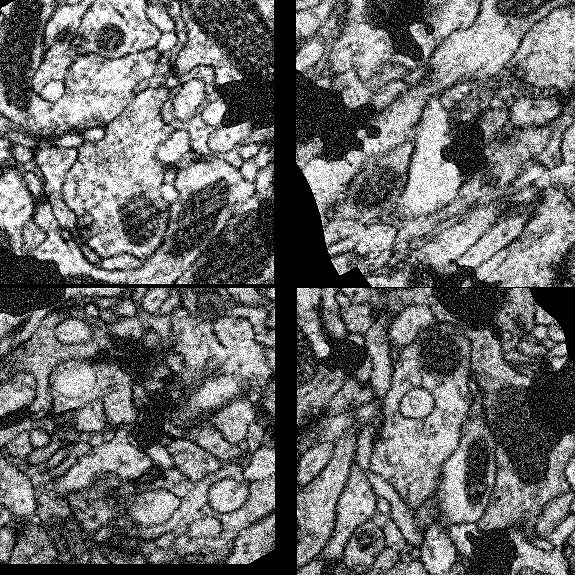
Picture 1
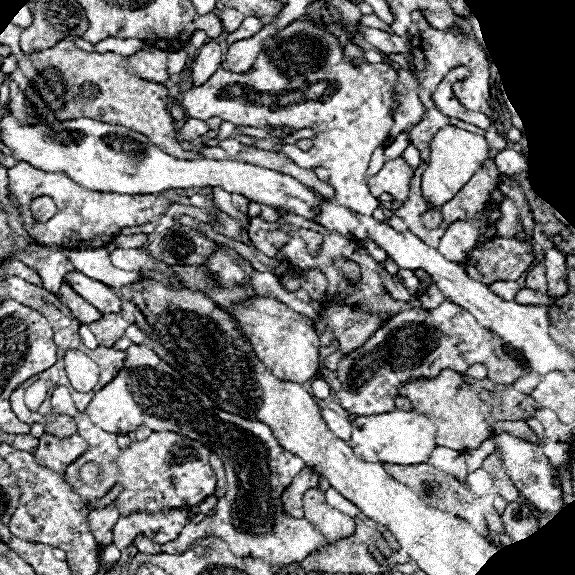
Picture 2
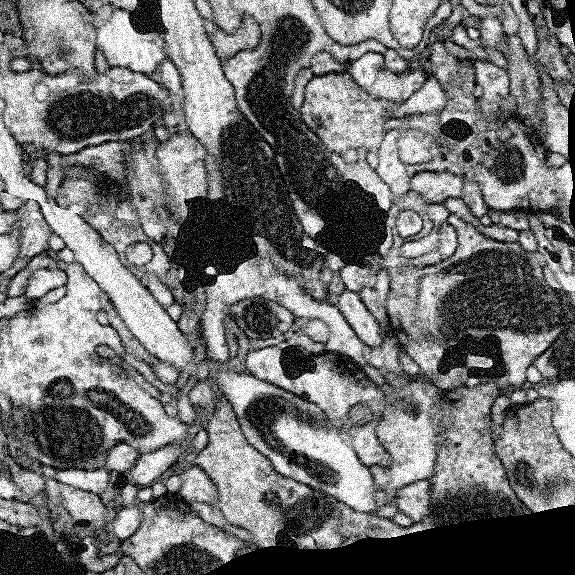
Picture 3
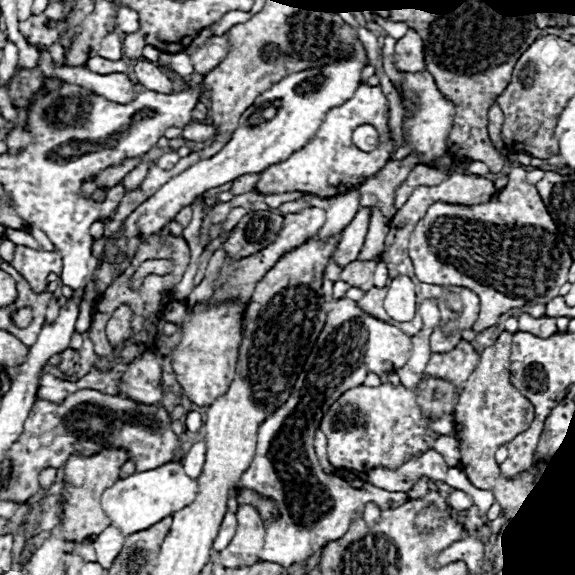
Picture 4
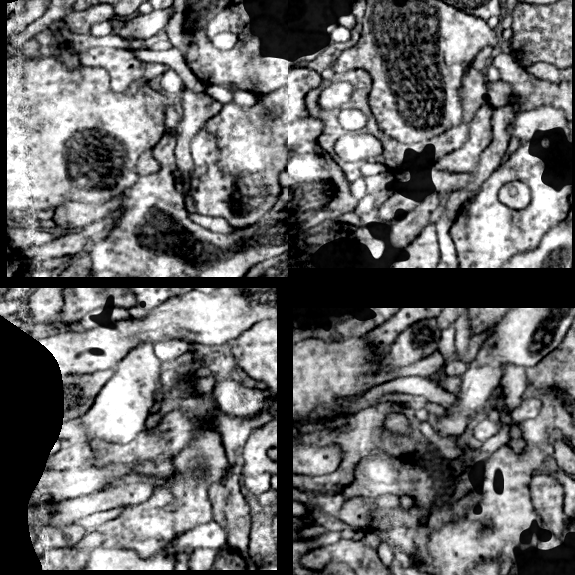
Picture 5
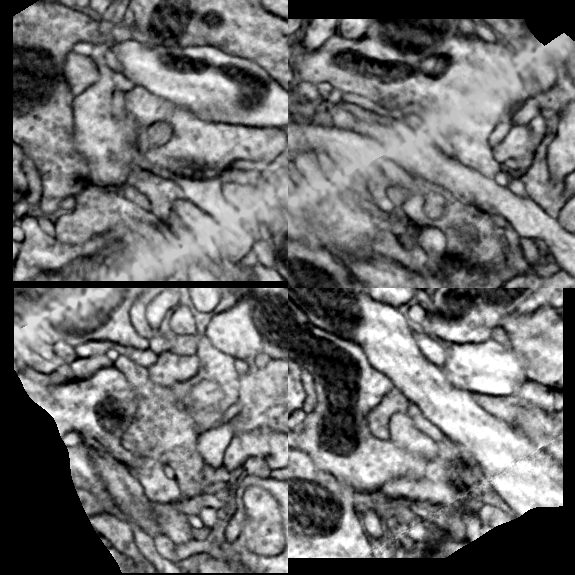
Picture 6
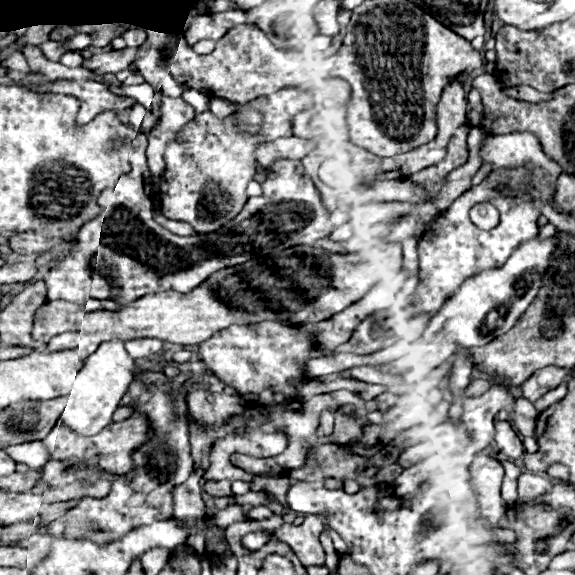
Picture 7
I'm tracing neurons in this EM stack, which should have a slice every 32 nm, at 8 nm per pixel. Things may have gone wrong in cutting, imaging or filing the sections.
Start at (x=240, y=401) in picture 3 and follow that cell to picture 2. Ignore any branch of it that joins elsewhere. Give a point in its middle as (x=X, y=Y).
(x=98, y=155)

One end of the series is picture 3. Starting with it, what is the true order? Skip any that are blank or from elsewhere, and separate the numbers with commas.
3, 6, 2, 4, 7, 5, 1

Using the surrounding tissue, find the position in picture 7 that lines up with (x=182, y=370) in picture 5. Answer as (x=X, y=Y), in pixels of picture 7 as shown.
(x=153, y=368)

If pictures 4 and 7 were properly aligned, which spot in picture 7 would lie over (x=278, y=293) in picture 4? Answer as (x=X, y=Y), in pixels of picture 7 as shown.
(x=322, y=295)

